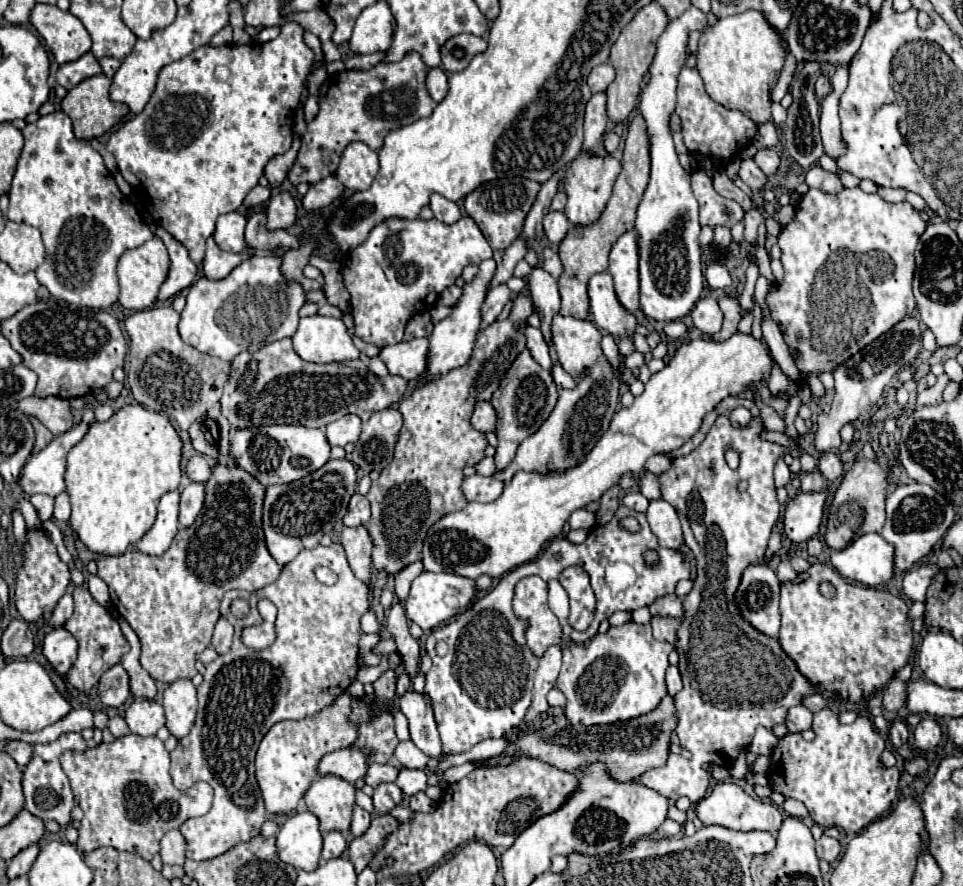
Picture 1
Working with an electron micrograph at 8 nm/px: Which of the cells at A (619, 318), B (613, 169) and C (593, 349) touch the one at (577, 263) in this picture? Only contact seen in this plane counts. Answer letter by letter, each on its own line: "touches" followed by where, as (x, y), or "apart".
A: touches (587, 291)
B: touches (606, 201)
C: touches (574, 316)

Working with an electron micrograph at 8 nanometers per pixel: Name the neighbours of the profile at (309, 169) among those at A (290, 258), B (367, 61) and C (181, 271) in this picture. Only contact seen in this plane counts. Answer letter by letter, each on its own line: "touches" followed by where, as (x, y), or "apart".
A: apart
B: touches (364, 69)
C: apart

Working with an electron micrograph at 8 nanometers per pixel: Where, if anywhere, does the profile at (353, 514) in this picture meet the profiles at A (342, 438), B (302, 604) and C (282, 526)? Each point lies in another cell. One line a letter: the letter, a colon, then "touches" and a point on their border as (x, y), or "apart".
A: apart
B: apart
C: touches (347, 507)

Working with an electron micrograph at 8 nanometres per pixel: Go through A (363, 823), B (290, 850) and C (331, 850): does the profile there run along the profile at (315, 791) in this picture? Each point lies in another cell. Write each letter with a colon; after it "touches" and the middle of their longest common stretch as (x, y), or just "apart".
A: touches (351, 817)
B: touches (316, 818)
C: touches (334, 830)

